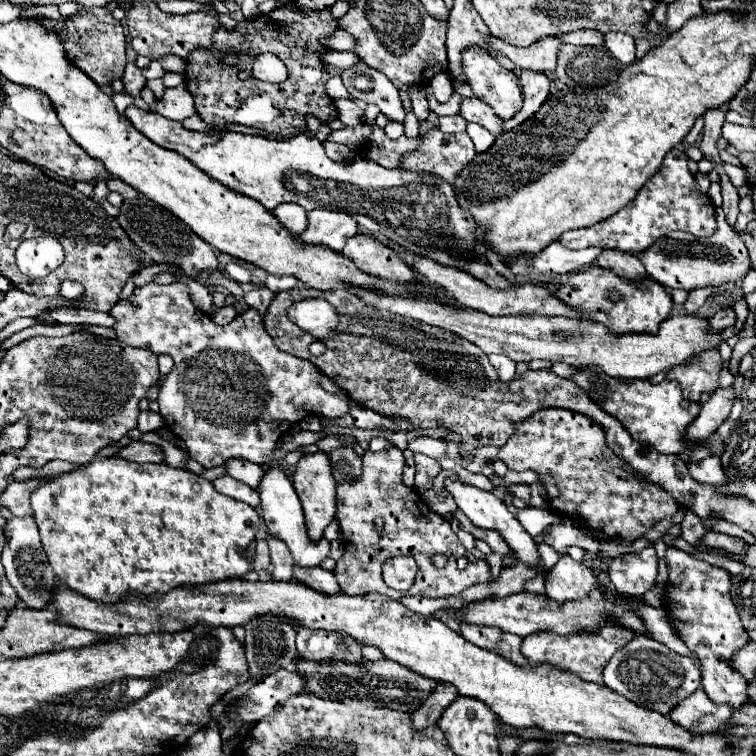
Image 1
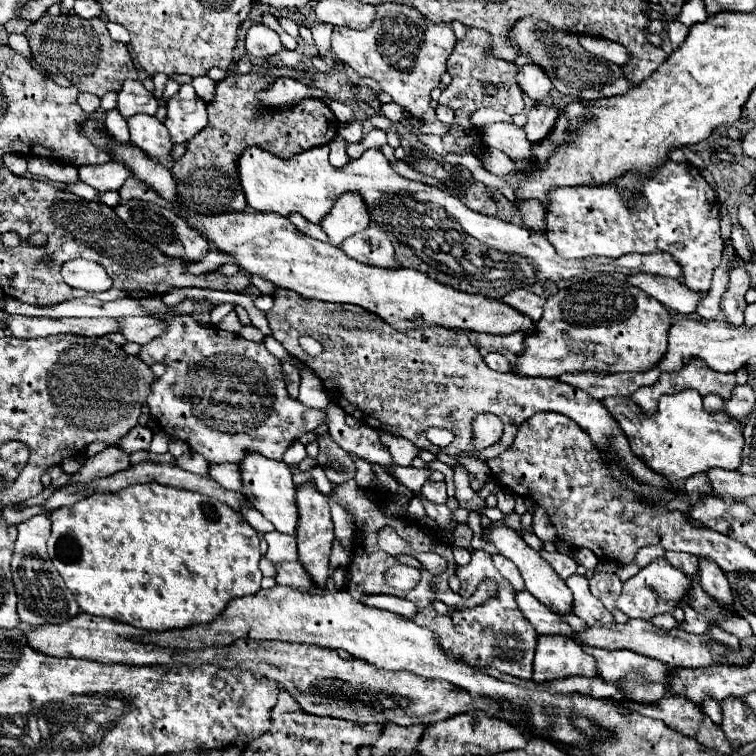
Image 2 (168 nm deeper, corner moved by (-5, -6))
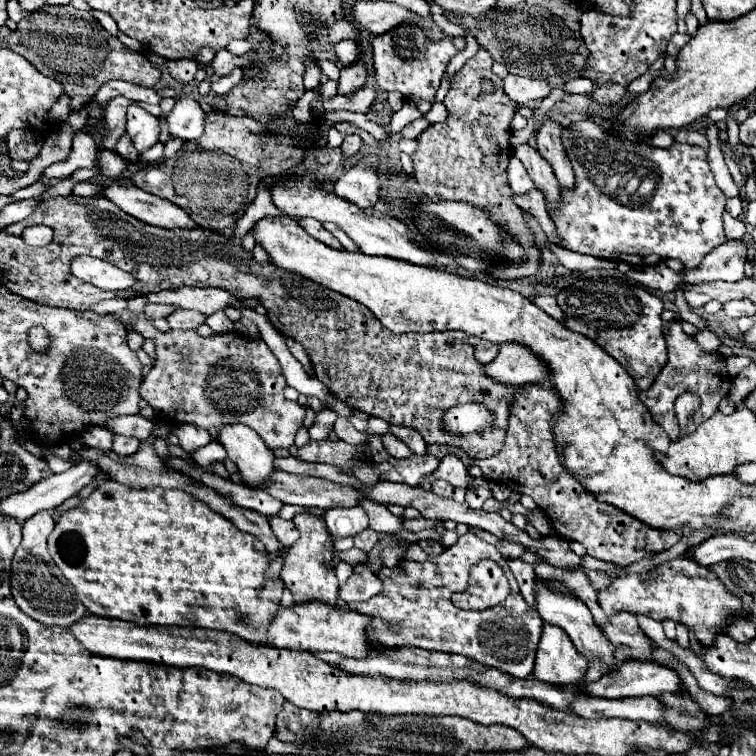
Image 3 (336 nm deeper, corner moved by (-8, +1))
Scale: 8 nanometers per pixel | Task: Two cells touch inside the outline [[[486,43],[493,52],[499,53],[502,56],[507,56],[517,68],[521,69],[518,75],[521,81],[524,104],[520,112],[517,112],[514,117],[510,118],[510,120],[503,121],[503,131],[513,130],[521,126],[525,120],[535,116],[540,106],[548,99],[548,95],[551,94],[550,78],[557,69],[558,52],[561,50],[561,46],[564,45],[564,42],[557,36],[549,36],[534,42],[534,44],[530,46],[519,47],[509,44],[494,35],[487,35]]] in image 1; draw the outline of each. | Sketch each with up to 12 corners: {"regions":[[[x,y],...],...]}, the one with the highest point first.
{"regions":[[[494,35],[486,43],[517,68],[549,76],[564,45],[557,36],[519,47]],[[540,71],[518,73],[524,104],[503,121],[503,131],[535,116],[551,94],[551,76]]]}

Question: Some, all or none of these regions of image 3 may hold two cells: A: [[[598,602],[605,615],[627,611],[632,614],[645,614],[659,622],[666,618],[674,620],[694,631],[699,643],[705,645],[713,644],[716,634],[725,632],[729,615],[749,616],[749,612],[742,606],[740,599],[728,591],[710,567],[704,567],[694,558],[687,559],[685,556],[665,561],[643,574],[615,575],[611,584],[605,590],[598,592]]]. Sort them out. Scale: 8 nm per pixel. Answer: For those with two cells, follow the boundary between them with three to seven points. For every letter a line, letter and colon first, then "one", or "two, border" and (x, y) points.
A: one

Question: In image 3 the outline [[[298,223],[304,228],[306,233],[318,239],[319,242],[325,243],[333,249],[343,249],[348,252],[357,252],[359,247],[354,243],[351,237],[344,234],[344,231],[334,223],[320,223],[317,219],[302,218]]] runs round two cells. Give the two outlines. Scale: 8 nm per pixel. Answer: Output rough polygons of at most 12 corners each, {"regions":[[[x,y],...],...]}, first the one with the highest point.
{"regions":[[[302,218],[298,223],[306,233],[333,249],[343,249],[332,233],[317,219]],[[326,222],[323,226],[341,243],[348,252],[357,252],[359,247],[351,237],[334,223]]]}

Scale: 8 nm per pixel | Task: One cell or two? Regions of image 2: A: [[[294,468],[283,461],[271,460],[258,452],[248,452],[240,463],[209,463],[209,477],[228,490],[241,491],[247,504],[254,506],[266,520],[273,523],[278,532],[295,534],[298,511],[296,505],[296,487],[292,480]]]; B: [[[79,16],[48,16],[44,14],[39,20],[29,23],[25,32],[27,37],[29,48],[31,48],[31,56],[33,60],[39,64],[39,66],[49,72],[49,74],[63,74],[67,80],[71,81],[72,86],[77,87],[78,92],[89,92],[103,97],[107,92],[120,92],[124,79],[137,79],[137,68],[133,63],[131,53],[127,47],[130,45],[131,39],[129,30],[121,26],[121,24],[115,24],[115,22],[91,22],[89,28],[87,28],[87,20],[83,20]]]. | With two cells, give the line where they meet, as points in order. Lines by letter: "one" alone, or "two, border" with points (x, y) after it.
A: two, border (238, 464), (242, 481), (242, 488), (239, 490)
B: two, border (107, 28), (106, 31), (113, 39), (121, 41), (126, 46)

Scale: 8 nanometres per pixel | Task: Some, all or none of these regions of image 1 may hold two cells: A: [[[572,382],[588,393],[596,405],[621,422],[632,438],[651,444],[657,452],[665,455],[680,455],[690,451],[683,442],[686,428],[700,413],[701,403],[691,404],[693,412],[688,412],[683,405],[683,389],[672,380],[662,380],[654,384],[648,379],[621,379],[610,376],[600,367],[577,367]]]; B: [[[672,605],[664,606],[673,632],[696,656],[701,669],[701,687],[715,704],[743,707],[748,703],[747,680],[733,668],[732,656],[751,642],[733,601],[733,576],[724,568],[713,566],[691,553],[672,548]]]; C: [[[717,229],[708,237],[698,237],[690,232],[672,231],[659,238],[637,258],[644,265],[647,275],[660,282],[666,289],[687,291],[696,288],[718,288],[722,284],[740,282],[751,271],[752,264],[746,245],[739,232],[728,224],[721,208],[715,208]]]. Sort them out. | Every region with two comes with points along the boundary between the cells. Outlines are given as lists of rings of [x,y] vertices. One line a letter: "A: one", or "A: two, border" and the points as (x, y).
A: one
B: one
C: one

